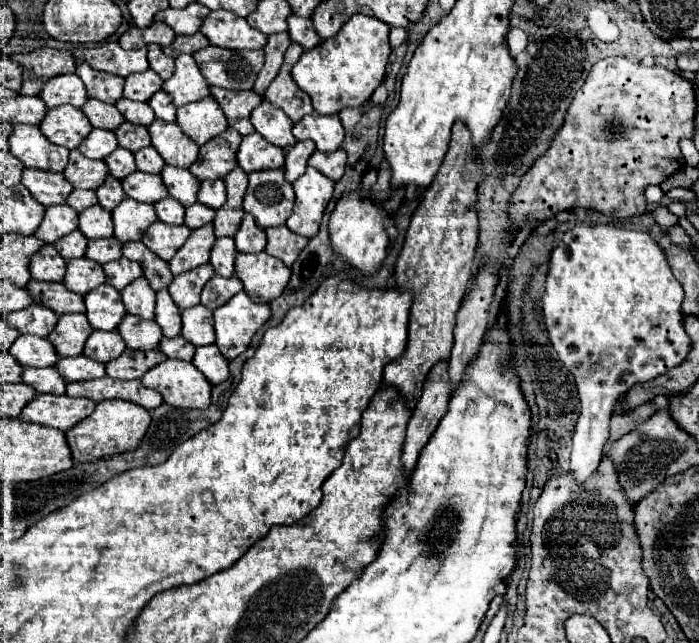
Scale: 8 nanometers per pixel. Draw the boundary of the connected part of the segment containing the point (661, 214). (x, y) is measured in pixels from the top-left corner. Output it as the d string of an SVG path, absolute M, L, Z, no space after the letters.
M659 207L659 209L655 209L653 215L655 215L657 223L661 225L661 231L663 231L663 233L667 233L671 227L679 225L679 217L675 217L673 213L669 213L667 207Z

